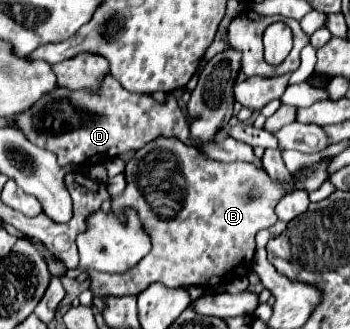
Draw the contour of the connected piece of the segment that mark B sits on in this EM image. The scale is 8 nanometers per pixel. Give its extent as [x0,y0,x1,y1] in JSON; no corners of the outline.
[83,137,327,297]

